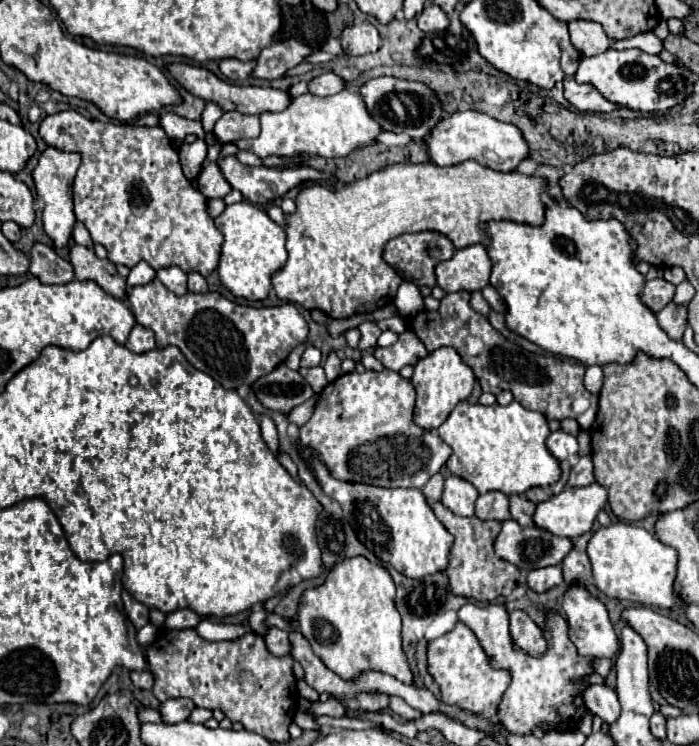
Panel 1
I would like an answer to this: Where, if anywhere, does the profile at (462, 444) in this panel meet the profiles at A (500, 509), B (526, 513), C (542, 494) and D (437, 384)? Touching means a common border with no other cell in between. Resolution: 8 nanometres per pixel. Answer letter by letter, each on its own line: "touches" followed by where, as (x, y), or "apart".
A: touches (494, 490)
B: touches (516, 493)
C: touches (538, 485)
D: touches (451, 412)

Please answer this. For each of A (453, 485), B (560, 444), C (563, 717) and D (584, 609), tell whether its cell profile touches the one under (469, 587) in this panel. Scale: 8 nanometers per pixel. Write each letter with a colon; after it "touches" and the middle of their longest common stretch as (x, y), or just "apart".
A: touches (453, 512)
B: apart
C: touches (483, 602)
D: apart

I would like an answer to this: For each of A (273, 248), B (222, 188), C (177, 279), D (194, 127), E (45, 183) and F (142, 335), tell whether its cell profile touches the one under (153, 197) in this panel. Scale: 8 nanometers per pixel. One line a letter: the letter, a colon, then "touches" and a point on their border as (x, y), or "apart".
A: touches (222, 241)
B: touches (203, 194)
C: touches (172, 265)
D: touches (165, 132)
E: touches (74, 177)
F: apart

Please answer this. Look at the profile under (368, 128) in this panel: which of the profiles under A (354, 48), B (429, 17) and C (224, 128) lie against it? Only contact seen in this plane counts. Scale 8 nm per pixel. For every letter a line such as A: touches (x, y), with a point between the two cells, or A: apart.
A: apart
B: apart
C: touches (256, 135)

